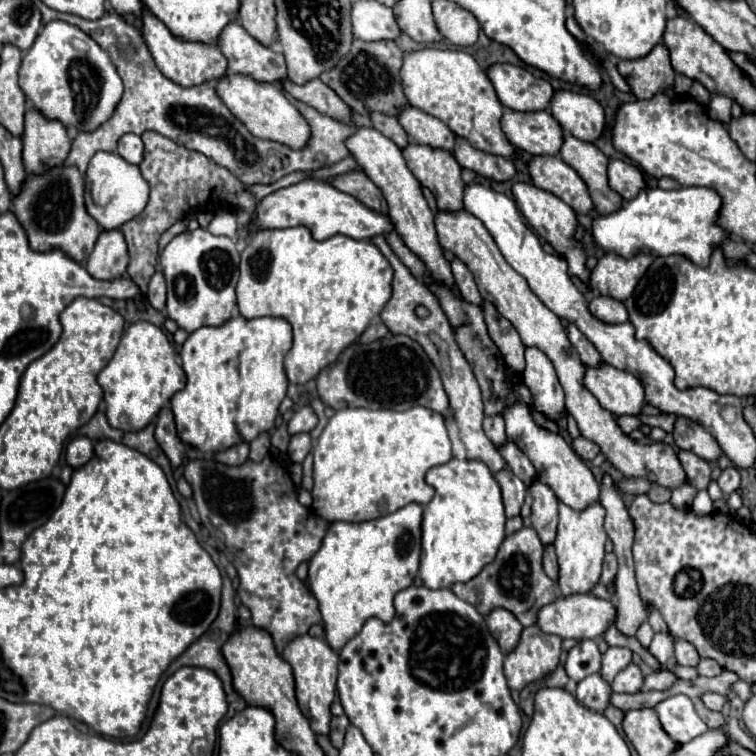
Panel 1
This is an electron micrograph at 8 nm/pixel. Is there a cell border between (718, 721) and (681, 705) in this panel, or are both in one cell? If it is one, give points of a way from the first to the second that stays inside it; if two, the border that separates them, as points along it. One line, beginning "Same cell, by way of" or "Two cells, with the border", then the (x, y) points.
Two cells, with the border (694, 701), (695, 710), (697, 711), (697, 714), (703, 719), (703, 722), (705, 722), (705, 724), (708, 726), (708, 729)

